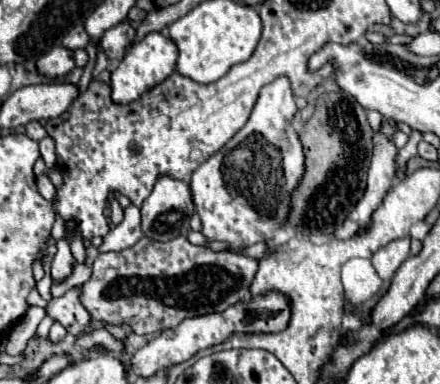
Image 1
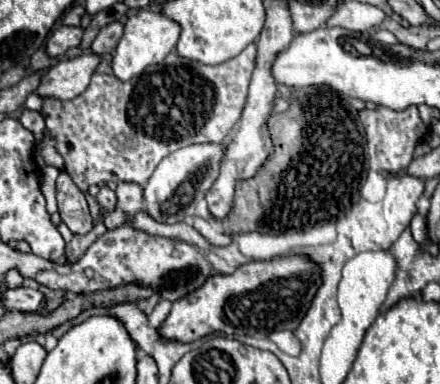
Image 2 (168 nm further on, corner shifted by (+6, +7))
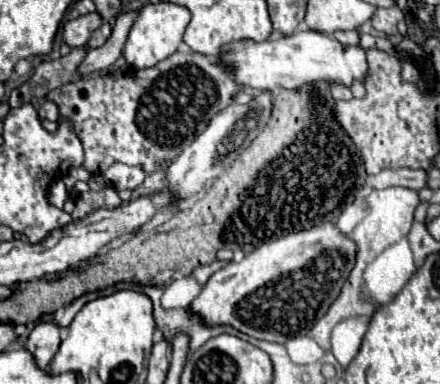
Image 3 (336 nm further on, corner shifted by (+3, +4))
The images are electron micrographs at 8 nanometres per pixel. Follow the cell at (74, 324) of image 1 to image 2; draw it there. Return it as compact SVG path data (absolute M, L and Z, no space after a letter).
M23 286L17 290L7 290L3 296L3 304L9 310L21 310L21 312L37 312L41 300L45 300L43 292Z

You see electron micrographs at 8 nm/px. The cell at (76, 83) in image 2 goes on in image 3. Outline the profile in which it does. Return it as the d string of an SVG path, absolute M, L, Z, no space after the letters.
M122 11L116 17L116 23L112 27L112 35L108 37L108 41L102 47L90 49L86 53L82 65L78 67L78 73L84 75L84 73L102 71L102 69L110 67L122 55L122 49L124 49L124 43L126 43L126 37L128 37L128 31L130 31L134 19L136 19L136 11Z

